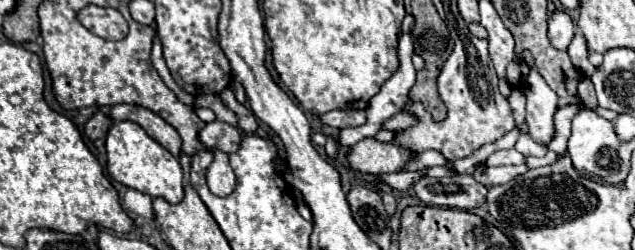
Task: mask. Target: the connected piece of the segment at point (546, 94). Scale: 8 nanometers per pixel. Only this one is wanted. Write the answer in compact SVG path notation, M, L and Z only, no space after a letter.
M529 51L521 53L521 59L529 65L529 75L525 79L525 97L527 97L527 125L531 139L537 143L549 143L555 135L553 115L557 109L557 93L545 83L535 67L535 59Z

